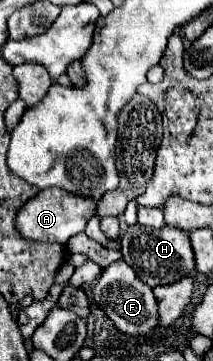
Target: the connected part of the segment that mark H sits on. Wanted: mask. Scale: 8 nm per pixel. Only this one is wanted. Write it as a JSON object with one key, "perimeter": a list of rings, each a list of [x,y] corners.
{"perimeter":[[[136,223],[126,229],[120,241],[122,241],[122,247],[120,247],[122,259],[136,271],[136,277],[148,283],[150,287],[174,283],[190,275],[190,271],[194,269],[194,255],[192,255],[190,239],[182,229],[174,229],[166,225],[162,229],[150,229]]]}

